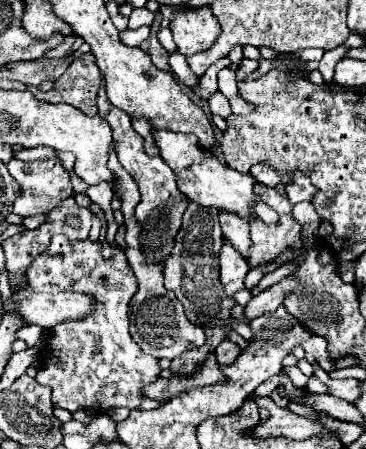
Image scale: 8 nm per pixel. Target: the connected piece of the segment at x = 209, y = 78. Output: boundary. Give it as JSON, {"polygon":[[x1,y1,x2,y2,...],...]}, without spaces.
{"polygon":[[229,59,217,61,215,65,211,65,211,67,205,71,205,75,199,79,201,85,199,85,199,89,197,89,197,95,199,95,201,99,209,99,209,97,217,91,217,73,219,73,223,67,227,67,229,63,231,63]]}

